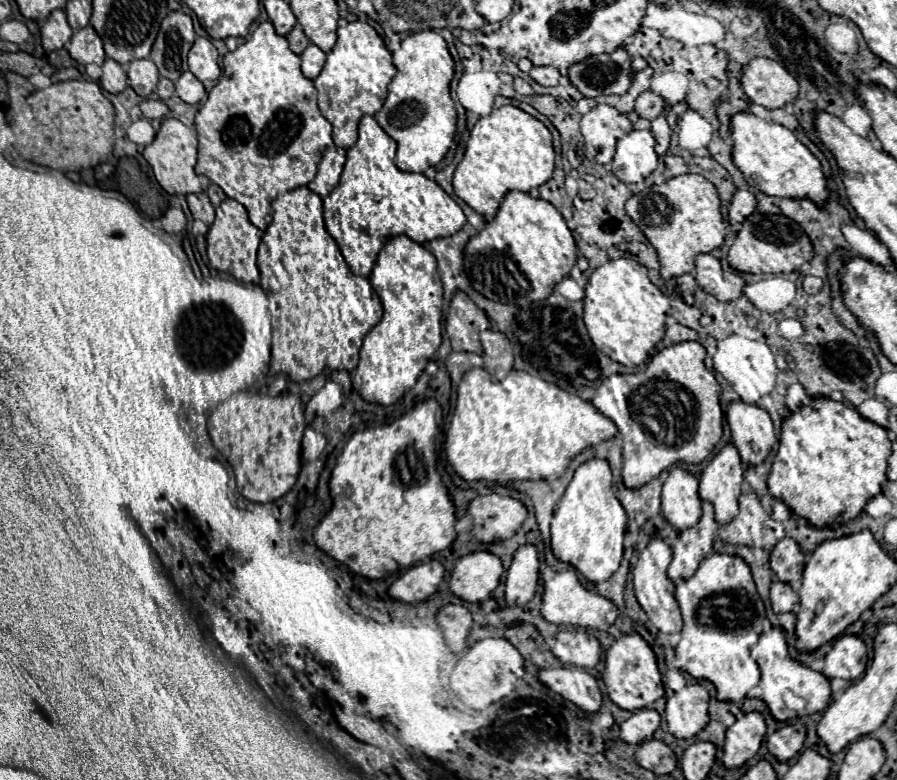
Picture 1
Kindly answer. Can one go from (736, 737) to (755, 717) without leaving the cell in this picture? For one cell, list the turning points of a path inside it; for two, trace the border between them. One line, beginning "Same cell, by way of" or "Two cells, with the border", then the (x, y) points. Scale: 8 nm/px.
Same cell, by way of (739, 742)

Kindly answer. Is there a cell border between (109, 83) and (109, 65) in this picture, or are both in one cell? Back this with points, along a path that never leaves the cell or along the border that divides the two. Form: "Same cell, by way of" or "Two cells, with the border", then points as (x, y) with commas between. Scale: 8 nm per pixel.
Same cell, by way of (109, 74)

